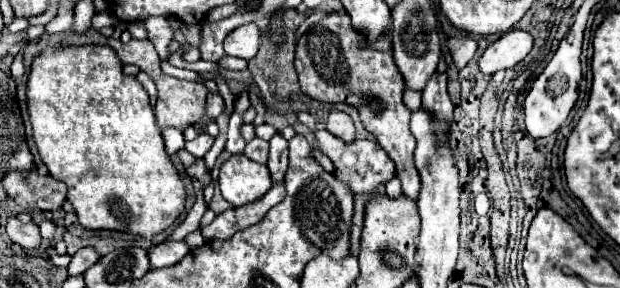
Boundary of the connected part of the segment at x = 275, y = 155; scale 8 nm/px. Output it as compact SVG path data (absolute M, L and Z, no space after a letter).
M276 133L270 139L270 153L268 153L266 167L270 169L274 185L284 181L284 175L288 169L288 141L280 133Z

